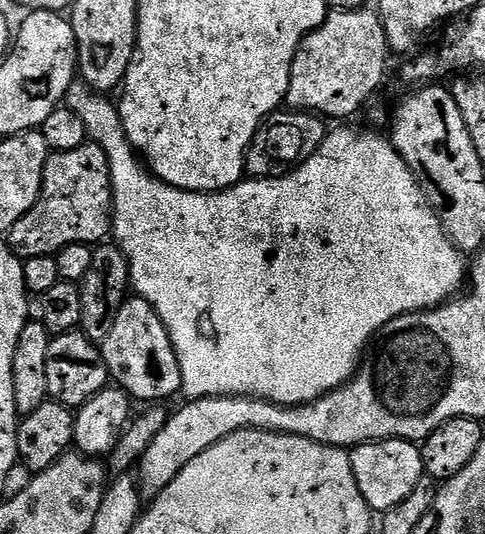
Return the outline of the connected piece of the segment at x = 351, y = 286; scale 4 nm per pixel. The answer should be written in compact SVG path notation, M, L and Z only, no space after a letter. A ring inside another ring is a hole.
M84 83L70 84L67 89L67 108L75 111L75 115L79 115L79 119L83 119L83 127L85 128L85 136L92 144L97 145L103 151L103 155L107 155L107 163L109 164L109 174L111 175L111 187L113 188L113 219L111 222L111 237L118 249L121 250L125 257L126 264L129 265L129 283L132 292L136 296L142 297L144 301L149 302L149 306L156 311L159 319L163 323L163 327L167 331L167 335L173 344L173 350L177 356L179 363L179 371L181 372L181 393L188 400L203 399L204 397L257 397L260 401L269 401L272 405L306 405L312 401L318 401L324 393L330 393L332 389L337 389L345 384L359 368L362 353L365 352L366 345L373 340L373 336L387 323L391 323L391 319L402 317L408 313L417 313L421 309L434 309L436 305L443 305L450 300L462 288L463 282L467 277L467 261L462 254L458 253L457 248L449 241L449 237L445 234L445 229L441 225L441 220L437 217L437 213L429 206L429 201L425 198L425 192L421 189L421 184L417 182L411 170L407 167L405 160L397 153L397 149L393 146L392 140L380 137L377 133L364 133L361 129L337 129L326 132L323 143L319 147L319 151L315 151L315 155L311 155L311 159L307 159L300 165L298 169L292 169L290 173L284 173L281 177L258 177L256 179L243 179L238 185L233 185L229 189L220 189L218 193L186 193L184 189L177 189L173 185L168 185L165 181L158 181L153 176L152 172L147 171L146 166L139 160L138 154L135 152L133 144L127 139L127 131L121 122L121 111L116 104L109 102L110 98L105 95L98 95Z

